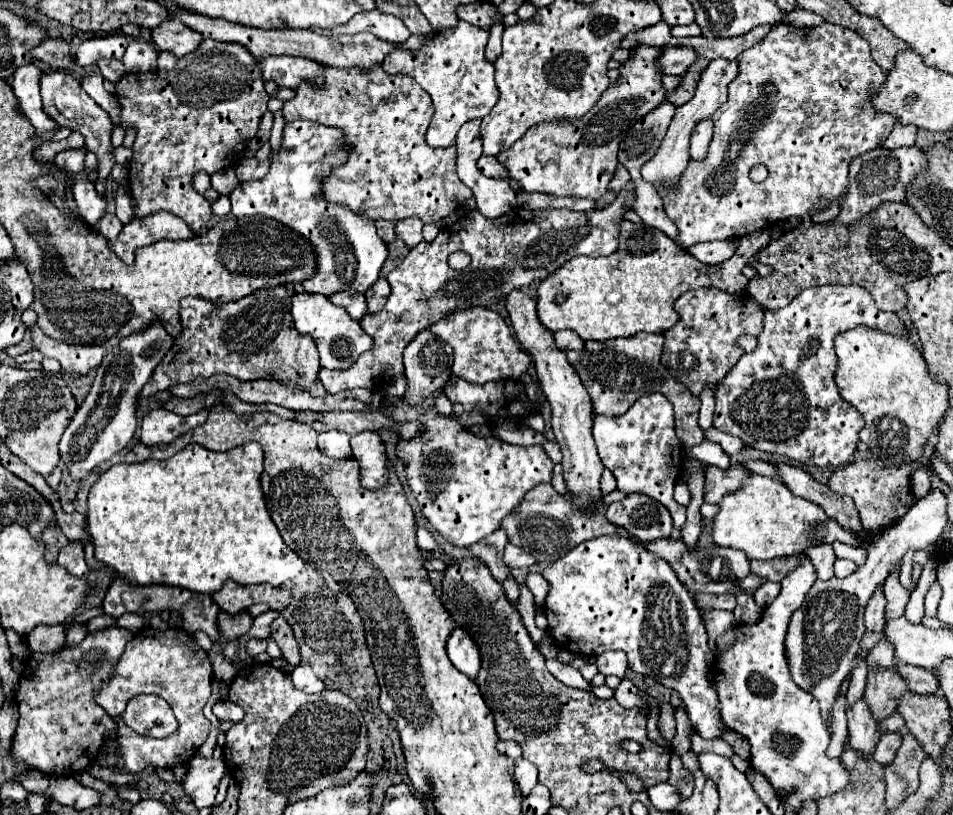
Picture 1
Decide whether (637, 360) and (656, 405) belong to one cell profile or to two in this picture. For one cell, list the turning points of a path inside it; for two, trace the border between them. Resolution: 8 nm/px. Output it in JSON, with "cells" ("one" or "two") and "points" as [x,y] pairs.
{"cells":"two","points":[[601,414],[603,416],[621,416],[641,396],[646,396],[650,393],[662,394],[673,405],[675,432],[677,438],[684,446],[685,452]]}

